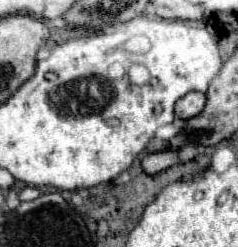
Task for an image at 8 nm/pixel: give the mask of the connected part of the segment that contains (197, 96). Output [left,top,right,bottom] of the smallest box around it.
[175,91,207,119]

